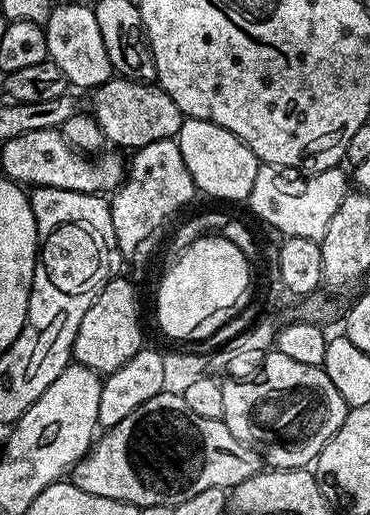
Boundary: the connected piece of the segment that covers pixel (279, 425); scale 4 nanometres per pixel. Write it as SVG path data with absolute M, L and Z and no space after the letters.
M276 349L266 353L261 369L252 376L226 377L221 387L223 420L227 428L231 428L231 436L247 444L247 448L257 453L266 467L278 470L296 466L308 467L316 463L321 449L333 439L335 432L339 432L343 420L350 412L350 407L346 406L343 396L339 396L335 384L331 384L331 379L322 367L299 364L299 360L291 360L291 356L283 356L283 352Z

